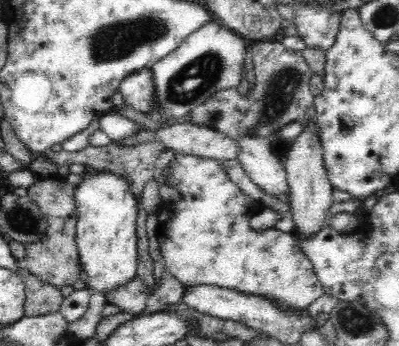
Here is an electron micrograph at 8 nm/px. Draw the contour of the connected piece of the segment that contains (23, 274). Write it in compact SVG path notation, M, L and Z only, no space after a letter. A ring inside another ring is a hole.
M21 268L17 273L24 282L25 300L23 310L25 316L43 316L59 310L64 298L61 297L58 288L49 283L41 282L27 268Z

